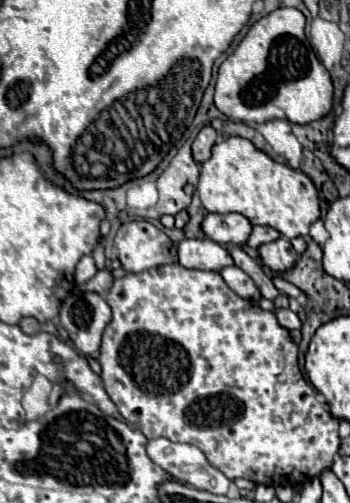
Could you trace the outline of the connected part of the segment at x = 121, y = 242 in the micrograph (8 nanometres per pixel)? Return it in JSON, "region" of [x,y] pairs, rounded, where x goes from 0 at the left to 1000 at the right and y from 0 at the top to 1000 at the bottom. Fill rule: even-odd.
{"region":[[[397,435],[397,439],[363,439],[340,451],[329,467],[329,491],[340,495],[340,519],[357,539],[369,543],[397,543],[449,527],[477,527],[506,519],[506,487],[437,443]]]}

